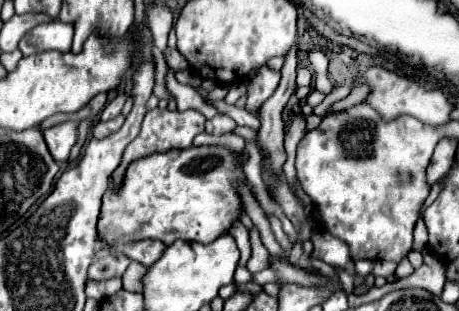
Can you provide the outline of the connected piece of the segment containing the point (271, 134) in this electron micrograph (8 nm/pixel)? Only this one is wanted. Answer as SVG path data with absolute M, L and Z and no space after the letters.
M297 44L289 48L285 54L285 64L281 68L281 82L275 90L275 94L261 106L261 130L259 140L261 146L269 154L269 170L283 176L283 162L285 162L285 150L283 150L283 128L285 122L281 118L283 108L287 106L291 94L295 92L295 74L297 74Z

